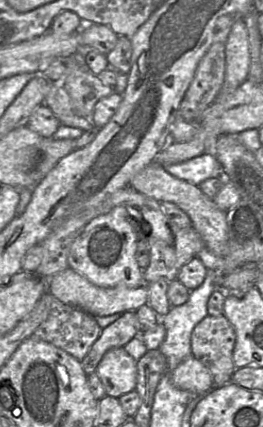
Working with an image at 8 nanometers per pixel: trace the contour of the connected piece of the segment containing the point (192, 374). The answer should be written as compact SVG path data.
M193 355L187 356L171 372L173 385L194 395L204 396L216 387L208 368Z

